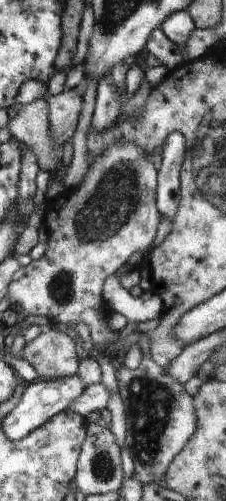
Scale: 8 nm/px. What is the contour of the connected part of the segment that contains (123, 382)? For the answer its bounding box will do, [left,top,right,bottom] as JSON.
[115,349,197,484]

